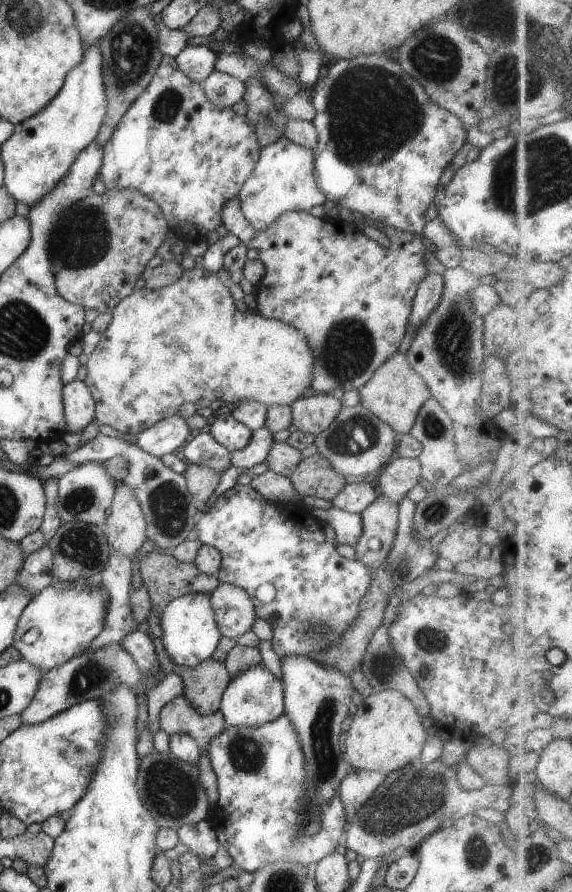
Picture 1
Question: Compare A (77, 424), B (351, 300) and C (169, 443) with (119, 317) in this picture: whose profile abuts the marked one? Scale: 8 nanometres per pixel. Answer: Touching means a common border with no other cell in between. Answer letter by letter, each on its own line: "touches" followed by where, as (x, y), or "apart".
A: touches (91, 397)
B: touches (305, 340)
C: touches (155, 422)

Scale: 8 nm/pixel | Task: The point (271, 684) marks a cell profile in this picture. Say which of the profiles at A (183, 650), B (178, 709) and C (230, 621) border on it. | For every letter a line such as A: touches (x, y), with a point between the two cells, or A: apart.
A: apart
B: touches (221, 716)
C: apart

